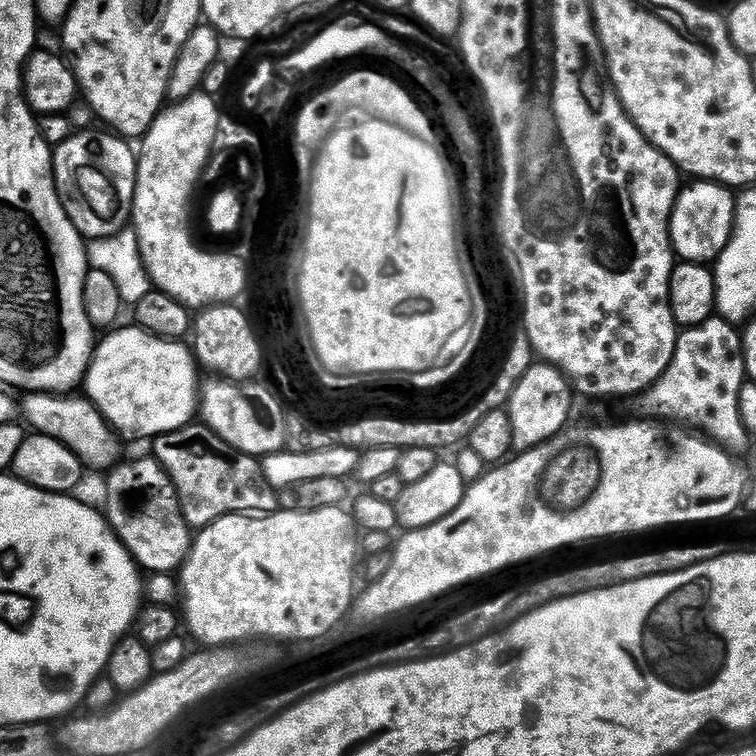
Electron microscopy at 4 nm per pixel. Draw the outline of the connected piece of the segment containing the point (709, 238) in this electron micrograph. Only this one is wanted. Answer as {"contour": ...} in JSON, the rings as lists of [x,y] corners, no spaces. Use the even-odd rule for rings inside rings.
{"contour":[[[692,182],[677,196],[670,231],[672,251],[681,261],[707,265],[720,257],[732,236],[732,223],[736,221],[736,200],[731,194],[723,184]]]}

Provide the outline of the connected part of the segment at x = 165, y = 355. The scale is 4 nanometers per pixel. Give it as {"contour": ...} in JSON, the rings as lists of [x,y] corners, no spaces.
{"contour":[[[139,326],[124,328],[121,332],[112,330],[107,333],[104,341],[97,343],[94,348],[92,363],[86,373],[87,399],[96,408],[109,425],[117,433],[129,432],[132,436],[149,436],[155,438],[163,432],[173,432],[193,423],[198,412],[198,384],[196,388],[196,364],[193,353],[187,343],[174,340],[163,340],[151,336]]]}

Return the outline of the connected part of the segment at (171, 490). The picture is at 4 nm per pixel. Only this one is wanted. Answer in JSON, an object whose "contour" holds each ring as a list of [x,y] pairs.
{"contour":[[[155,458],[121,462],[107,473],[106,519],[141,569],[172,574],[188,559],[194,543],[174,482]]]}

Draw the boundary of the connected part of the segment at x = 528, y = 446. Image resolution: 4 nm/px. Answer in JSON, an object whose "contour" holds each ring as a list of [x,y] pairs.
{"contour":[[[547,362],[533,363],[512,391],[506,405],[508,417],[512,419],[513,449],[531,450],[561,435],[567,429],[564,427],[572,412],[572,396],[574,397],[574,392],[570,381],[559,368],[554,368]]]}

